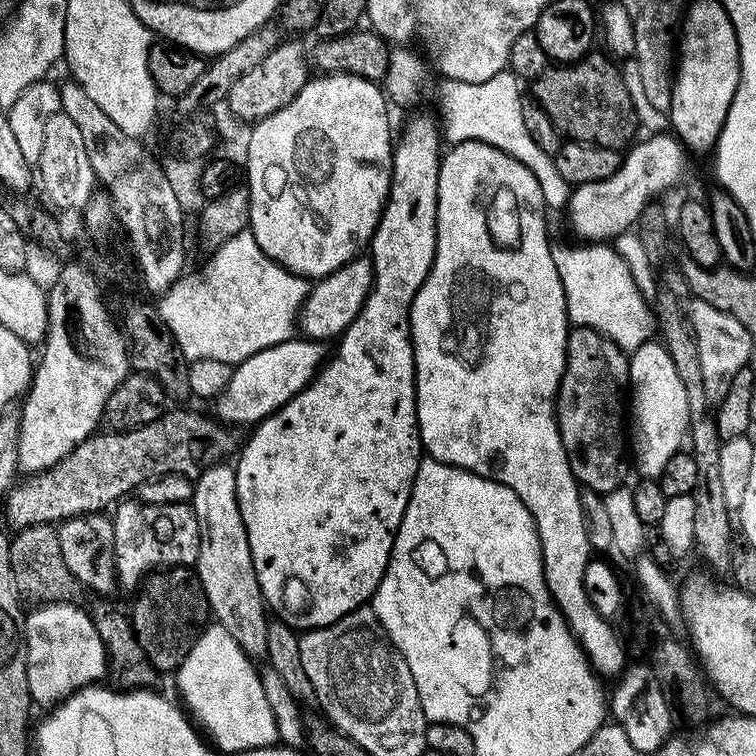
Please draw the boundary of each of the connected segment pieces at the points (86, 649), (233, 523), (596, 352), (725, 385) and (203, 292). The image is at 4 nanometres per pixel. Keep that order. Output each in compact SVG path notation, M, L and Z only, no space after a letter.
M44 602L33 612L29 611L24 618L24 641L28 647L28 689L32 692L33 701L39 702L40 700L44 704L51 705L53 702L59 702L72 695L73 692L85 687L95 685L103 675L107 673L107 656L105 654L105 647L102 646L102 642L98 638L98 630L94 630L94 622L91 615L87 611L84 612L80 608L75 608L72 602Z
M231 463L215 464L205 470L201 476L195 477L190 501L200 527L200 549L194 565L194 571L202 582L202 590L208 599L208 606L215 623L226 626L230 630L230 638L242 646L242 650L250 658L266 657L266 630L269 617L264 617L266 605L264 595L258 586L258 574L254 570L254 562L250 558L250 542L246 538L246 526L242 522L242 514L238 510L238 490L236 489L236 470Z
M573 327L568 334L566 366L556 391L556 425L577 484L609 494L624 480L624 448L626 452L626 389L629 353L623 352L610 338L593 328Z
M693 299L691 303L692 306L690 304L687 309L687 319L690 321L691 332L697 344L706 398L709 405L719 406L730 390L730 382L734 374L738 374L738 370L749 367L751 360L748 359L752 356L754 342L746 326L742 326L742 322L738 322L738 318L734 318L729 312L714 310L714 306L698 299Z
M251 230L234 234L234 238L215 249L211 256L212 261L200 277L191 274L181 276L175 286L164 293L158 304L160 317L166 326L170 326L185 360L191 362L214 358L217 362L235 366L250 358L250 354L258 354L258 350L266 350L270 346L278 346L278 342L293 339L298 328L300 309L309 294L309 281L303 276L287 272L281 264L271 260L262 246L258 246Z

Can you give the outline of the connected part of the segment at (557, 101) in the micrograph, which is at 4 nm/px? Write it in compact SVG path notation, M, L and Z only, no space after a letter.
M596 50L581 60L577 60L575 64L549 66L537 80L531 81L530 88L536 95L537 102L540 103L539 111L548 116L550 122L560 132L561 137L577 140L579 144L593 144L594 146L624 150L637 139L636 104L632 101L635 100L634 93L626 90L623 71L618 64L616 68L615 59L609 59L607 60L599 50Z

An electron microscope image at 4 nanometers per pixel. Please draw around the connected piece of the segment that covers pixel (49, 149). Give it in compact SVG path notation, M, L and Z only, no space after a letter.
M62 111L54 114L54 118L46 122L42 158L38 165L38 184L44 187L53 209L83 210L92 201L98 188L96 175L90 166L90 157L86 154L86 146L82 142L82 133L78 131L78 125L71 118L66 118L66 114Z

